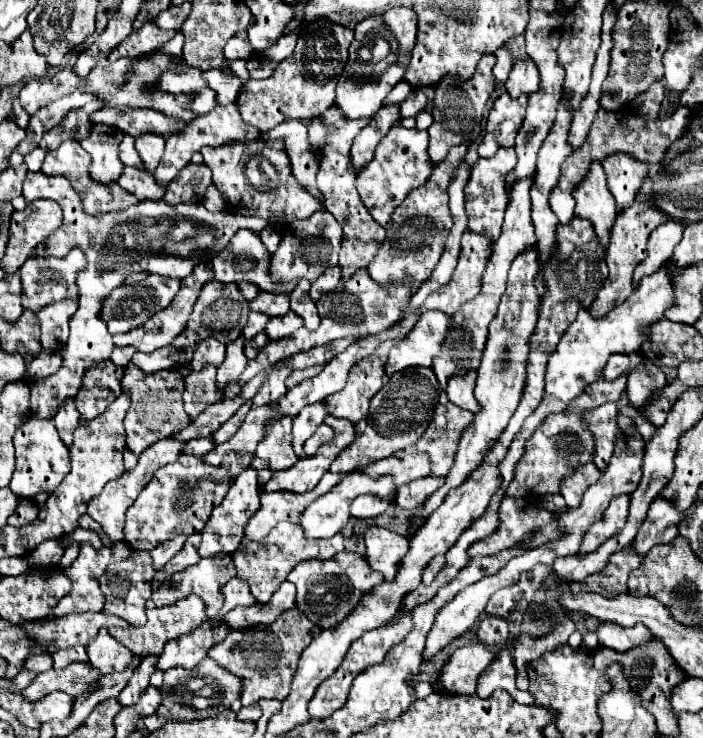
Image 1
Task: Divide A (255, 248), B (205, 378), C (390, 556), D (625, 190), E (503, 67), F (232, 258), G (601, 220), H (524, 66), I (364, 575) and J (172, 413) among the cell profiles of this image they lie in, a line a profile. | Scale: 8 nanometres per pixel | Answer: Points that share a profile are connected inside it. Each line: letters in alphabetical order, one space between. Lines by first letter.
A F
B
C
D
E
G
H
I
J

